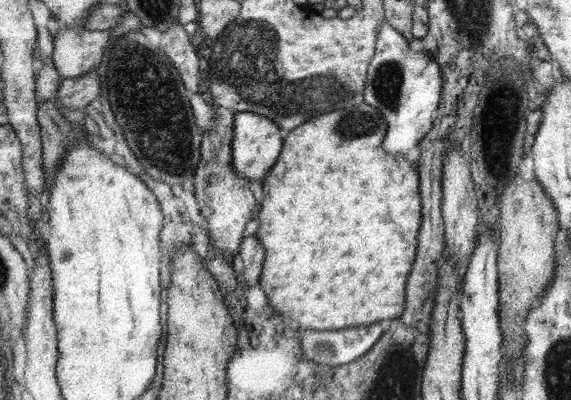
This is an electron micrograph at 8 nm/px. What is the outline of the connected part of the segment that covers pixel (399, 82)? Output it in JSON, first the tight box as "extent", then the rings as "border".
{"extent":[364,19,442,155],"border":[[[384,19],[378,27],[376,52],[369,63],[364,102],[379,110],[387,122],[387,129],[382,139],[382,148],[391,155],[407,155],[413,147],[417,147],[425,134],[433,127],[435,113],[441,101],[442,79],[441,68],[433,59],[433,52],[413,52],[409,48],[409,41],[389,22]]]}

